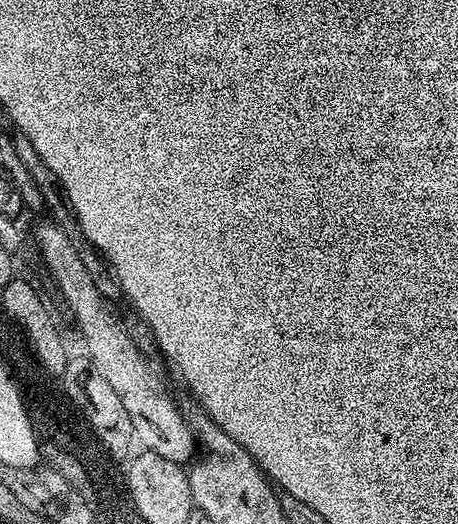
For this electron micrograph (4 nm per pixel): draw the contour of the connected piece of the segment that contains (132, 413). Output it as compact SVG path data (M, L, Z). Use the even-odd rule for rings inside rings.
M43 231L39 235L39 249L60 293L75 314L75 321L83 334L83 343L87 346L86 358L95 362L97 369L101 369L101 374L105 376L105 381L109 381L117 397L121 397L125 410L129 412L129 421L133 421L133 429L137 429L139 443L146 450L161 453L161 457L166 457L168 461L187 464L197 446L195 432L184 419L180 404L175 404L166 385L155 376L154 369L139 352L138 345L123 332L122 325L103 304L106 303L105 296L95 284L92 268L87 268L86 261L79 259L74 241L63 231Z

